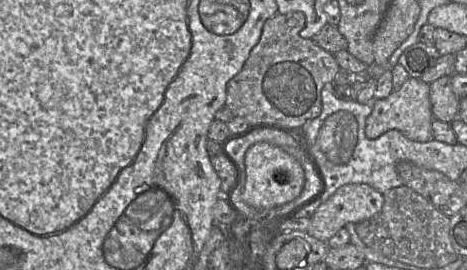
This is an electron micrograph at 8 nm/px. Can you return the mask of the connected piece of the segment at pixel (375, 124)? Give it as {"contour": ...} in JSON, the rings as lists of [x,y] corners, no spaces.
{"contour":[[[408,78],[399,90],[393,91],[384,99],[372,102],[372,112],[366,119],[365,134],[368,139],[374,140],[385,132],[396,129],[410,140],[427,142],[433,138],[433,120],[430,84],[421,81],[421,79]]]}

